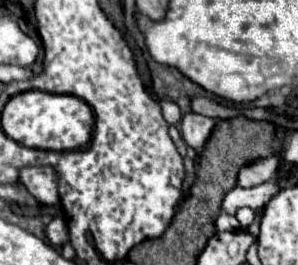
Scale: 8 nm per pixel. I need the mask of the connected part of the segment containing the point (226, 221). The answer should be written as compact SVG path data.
M221 212L221 214L219 214L219 218L217 218L215 226L217 226L217 230L219 230L219 232L225 232L225 230L239 230L239 228L241 228L241 226L239 226L239 222L237 222L237 218L235 218L235 216L231 216L231 214L225 214L225 212Z

